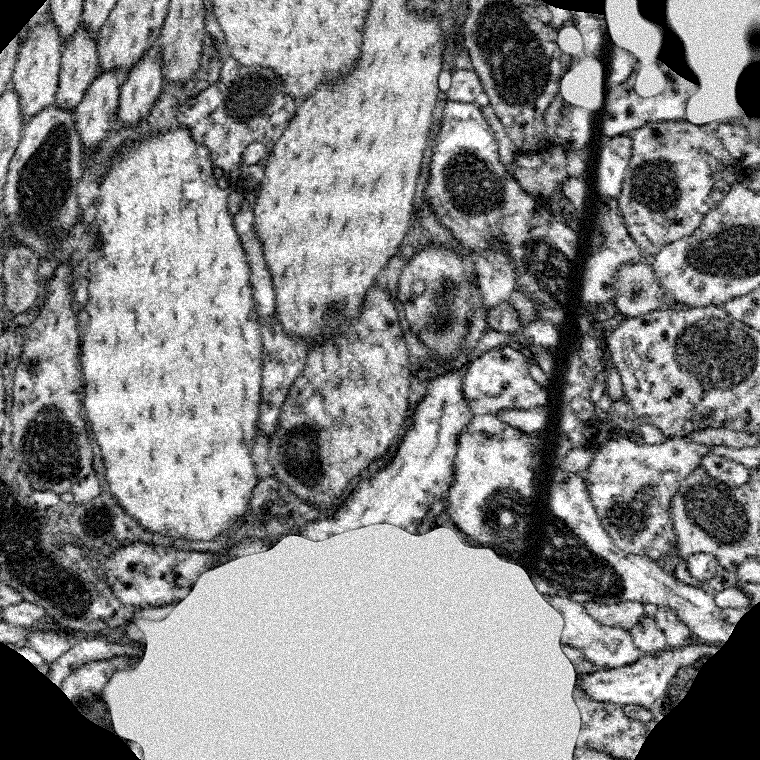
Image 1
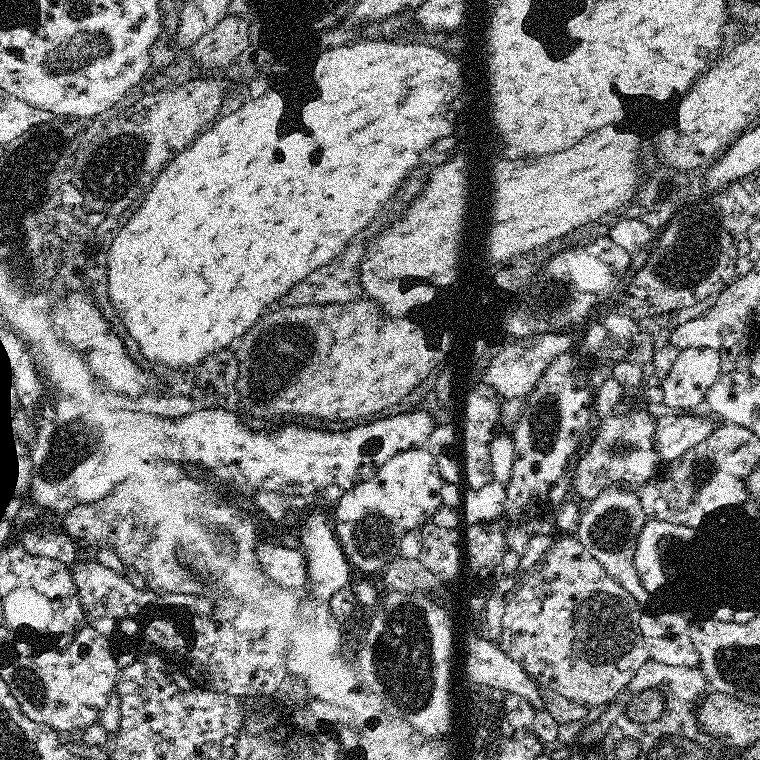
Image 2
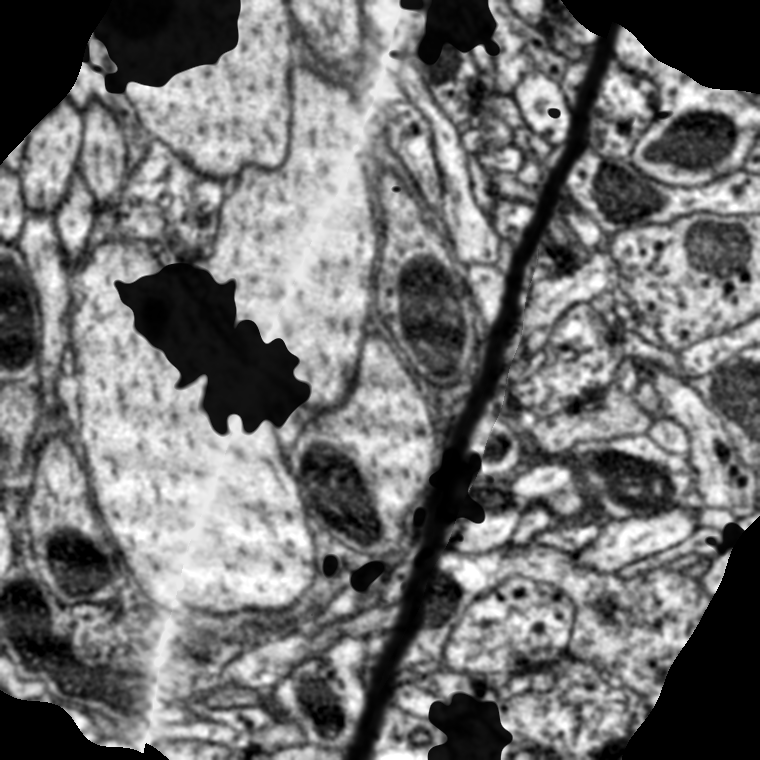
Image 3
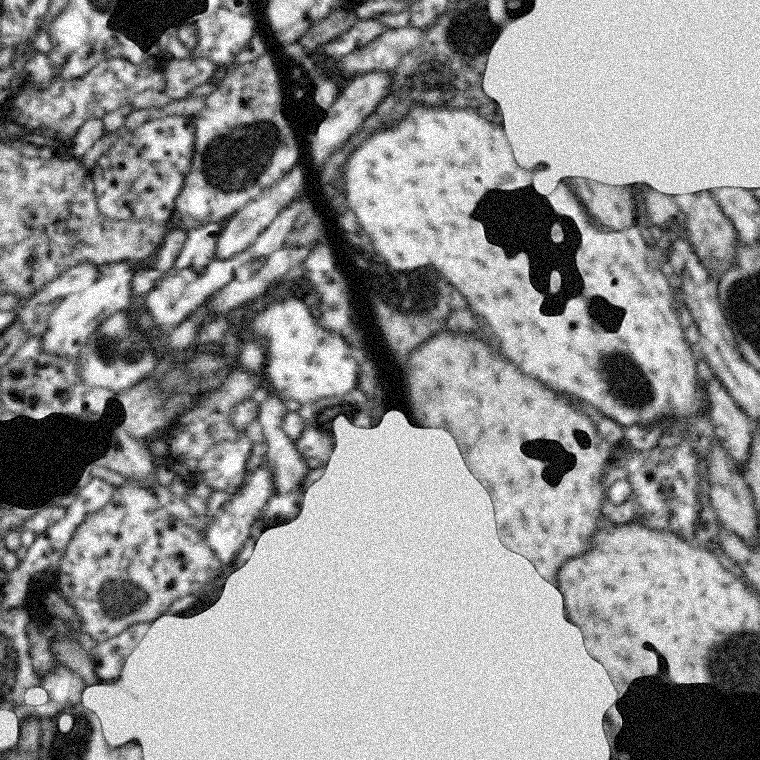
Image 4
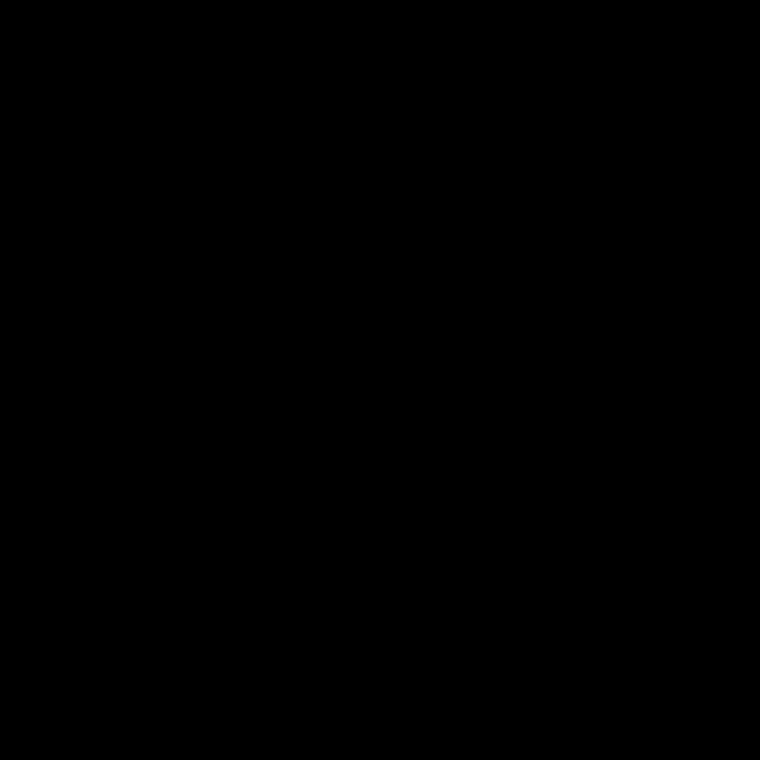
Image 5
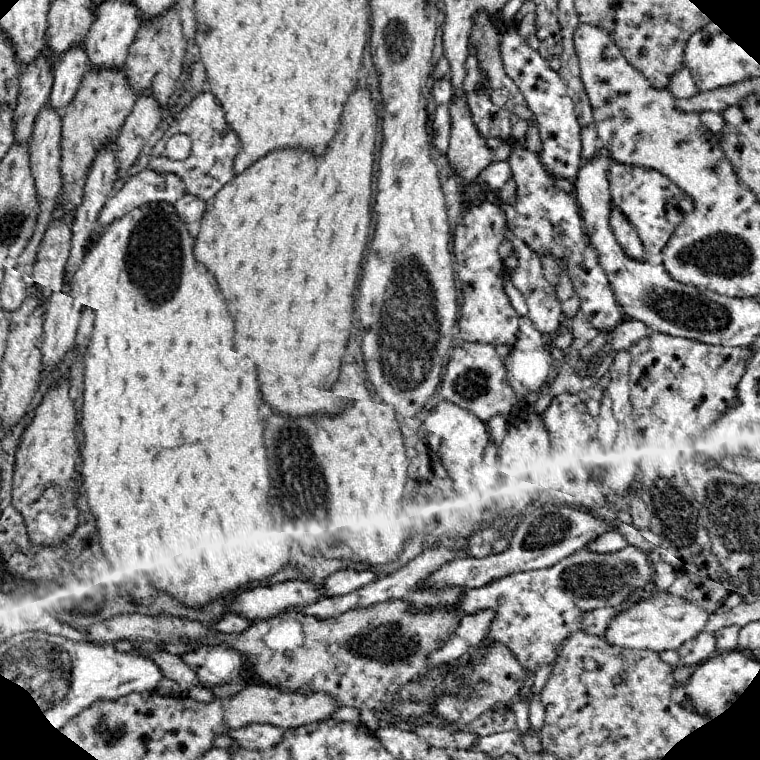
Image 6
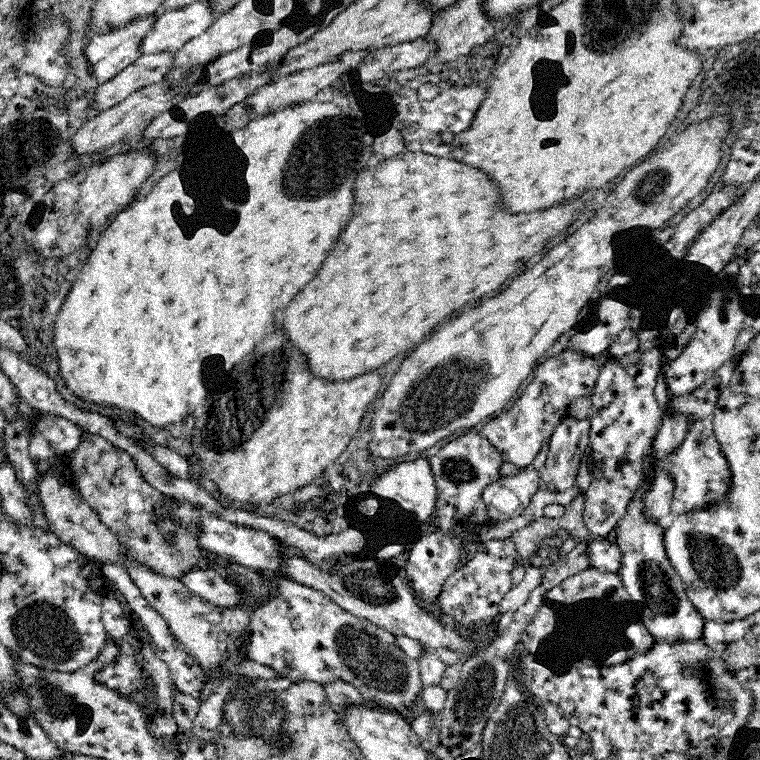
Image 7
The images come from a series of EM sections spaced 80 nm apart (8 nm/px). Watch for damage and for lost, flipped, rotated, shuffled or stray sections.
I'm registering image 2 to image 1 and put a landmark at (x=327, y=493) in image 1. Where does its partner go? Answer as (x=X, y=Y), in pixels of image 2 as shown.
(x=269, y=397)

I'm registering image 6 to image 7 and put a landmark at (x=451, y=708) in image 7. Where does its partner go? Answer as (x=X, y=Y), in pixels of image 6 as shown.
(x=671, y=541)

